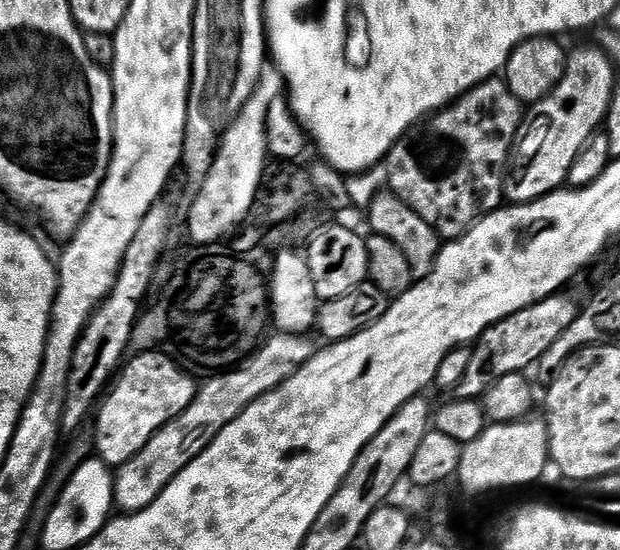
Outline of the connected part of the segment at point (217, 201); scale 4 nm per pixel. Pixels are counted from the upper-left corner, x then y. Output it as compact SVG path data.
M275 69L265 70L250 101L242 105L236 120L224 130L220 145L216 148L214 163L199 183L197 191L200 192L188 211L188 235L193 239L193 244L207 245L227 240L227 235L243 219L245 222L251 216L264 168L270 159L266 141L266 115L270 113L270 105L274 105L274 101L281 98L284 90L284 79L280 72Z

